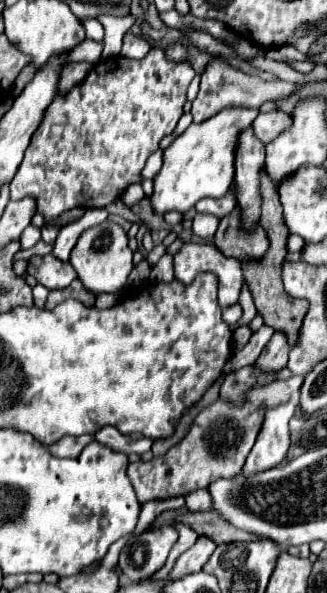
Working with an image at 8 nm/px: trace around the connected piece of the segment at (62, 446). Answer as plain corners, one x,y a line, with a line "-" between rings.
81,435
81,437
61,437
53,445
47,447
47,451
53,457
77,457
81,449
91,443
91,435

